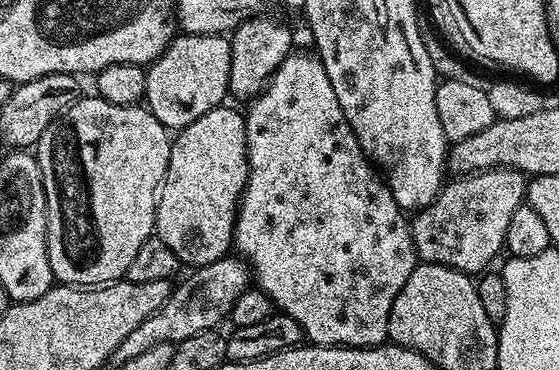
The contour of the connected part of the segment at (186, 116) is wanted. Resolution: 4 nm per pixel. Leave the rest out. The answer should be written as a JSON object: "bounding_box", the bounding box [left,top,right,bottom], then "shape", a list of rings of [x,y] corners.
{"bounding_box":[145,34,232,129],"shape":[[[179,34],[169,47],[146,67],[145,106],[168,129],[192,125],[213,107],[223,106],[230,89],[232,53],[226,35]]]}

